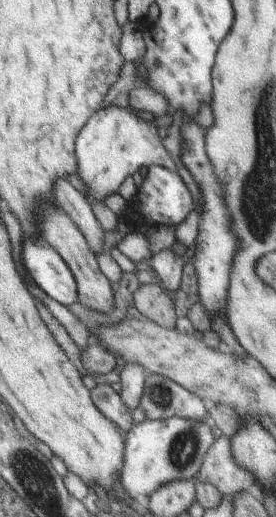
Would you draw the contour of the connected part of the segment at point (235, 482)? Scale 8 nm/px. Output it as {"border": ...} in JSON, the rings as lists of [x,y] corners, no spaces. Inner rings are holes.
{"border":[[[224,435],[212,442],[194,479],[213,485],[222,496],[252,490],[255,483],[250,472],[239,468],[233,462],[230,442]]]}

